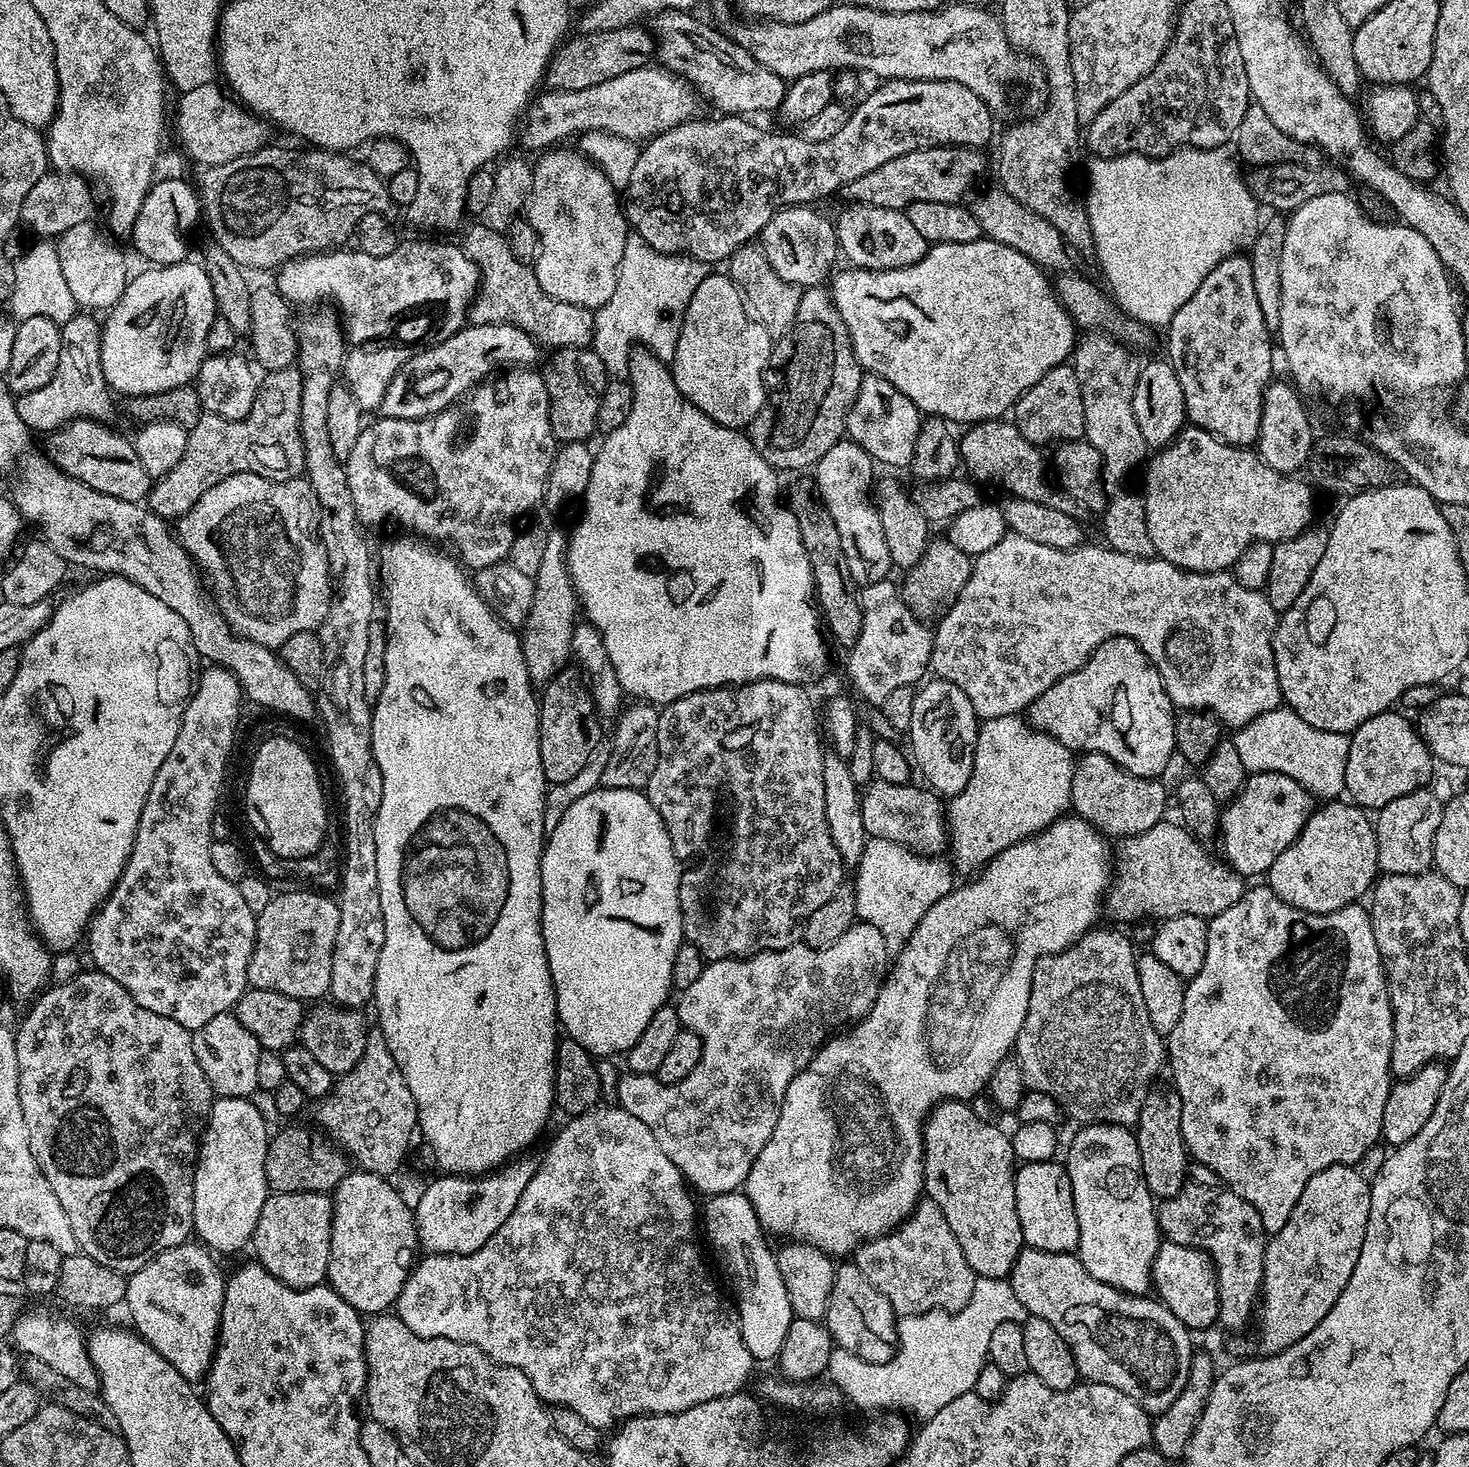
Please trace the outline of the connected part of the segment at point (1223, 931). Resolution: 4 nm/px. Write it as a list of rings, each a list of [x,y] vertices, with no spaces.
[[[1267,886],[1249,887],[1222,914],[1208,920],[1206,938],[1206,962],[1202,970],[1187,981],[1182,1002],[1182,1018],[1178,1026],[1166,1037],[1166,1064],[1172,1068],[1174,1090],[1182,1102],[1182,1138],[1188,1147],[1188,1155],[1193,1161],[1205,1164],[1212,1172],[1221,1176],[1223,1183],[1237,1192],[1262,1218],[1265,1233],[1282,1230],[1306,1190],[1306,1182],[1332,1164],[1359,1165],[1364,1154],[1381,1139],[1382,1109],[1386,1098],[1392,1093],[1394,1077],[1390,1066],[1390,1054],[1394,1042],[1394,1014],[1388,993],[1388,979],[1384,976],[1384,963],[1378,954],[1378,942],[1374,942],[1372,917],[1367,907],[1357,902],[1348,904],[1326,914],[1314,914],[1298,910]]]

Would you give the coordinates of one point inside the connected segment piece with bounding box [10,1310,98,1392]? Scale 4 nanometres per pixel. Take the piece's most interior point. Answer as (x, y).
(55, 1340)

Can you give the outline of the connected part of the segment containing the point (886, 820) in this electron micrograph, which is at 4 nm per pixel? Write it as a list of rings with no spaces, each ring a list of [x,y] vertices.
[[[873,779],[861,791],[860,805],[862,806],[862,826],[866,826],[869,837],[886,838],[886,842],[901,844],[912,852],[919,852],[922,856],[939,857],[940,852],[949,847],[949,827],[946,823],[946,808],[941,797],[927,787],[915,788],[915,783],[895,784],[885,780]]]

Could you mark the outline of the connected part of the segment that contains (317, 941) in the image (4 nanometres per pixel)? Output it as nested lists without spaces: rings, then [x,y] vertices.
[[[320,890],[292,891],[296,892],[273,895],[266,910],[257,915],[248,983],[251,987],[274,990],[301,1002],[320,1002],[328,996],[340,905]]]

